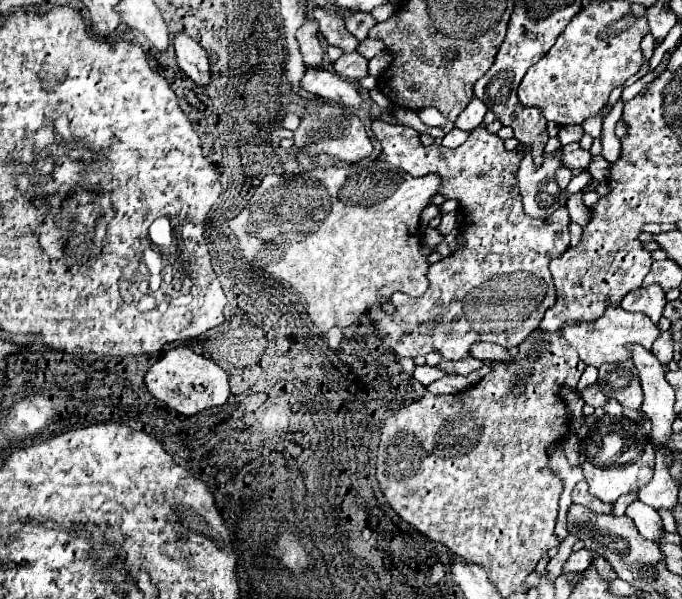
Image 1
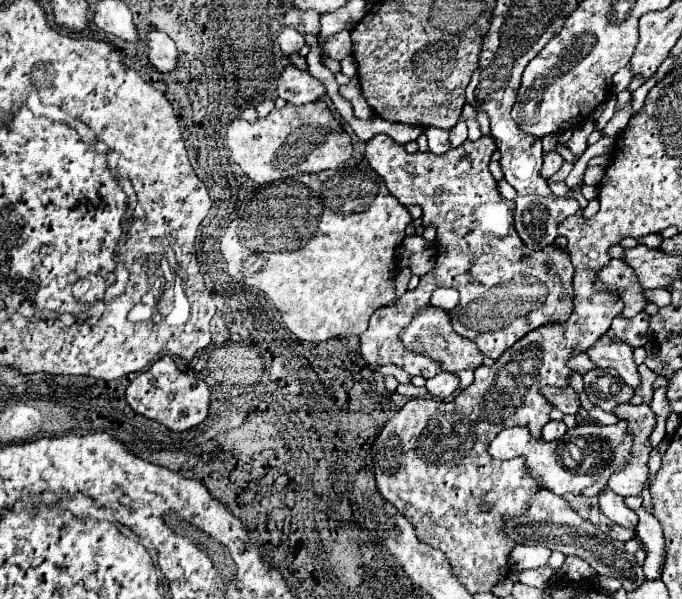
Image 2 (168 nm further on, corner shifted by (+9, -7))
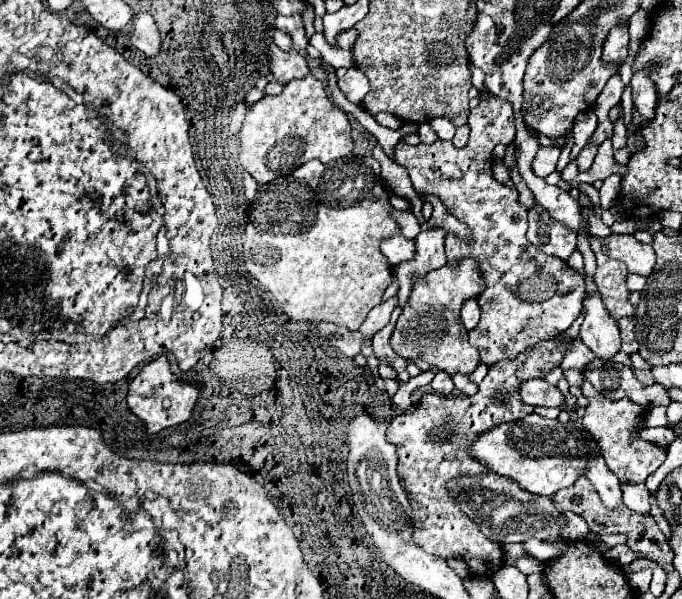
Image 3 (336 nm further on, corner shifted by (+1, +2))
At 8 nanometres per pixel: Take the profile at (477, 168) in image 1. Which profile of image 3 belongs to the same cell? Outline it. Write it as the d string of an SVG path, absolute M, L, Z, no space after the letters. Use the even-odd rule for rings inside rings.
M489 97L489 101L481 101L475 109L469 113L469 143L461 149L457 149L451 141L437 139L431 145L419 143L415 147L399 141L393 149L393 159L407 169L411 183L419 197L423 195L437 195L443 205L449 209L453 217L457 217L461 223L465 223L471 229L471 241L463 241L457 235L445 237L445 251L447 251L447 265L459 265L461 259L469 257L477 261L479 271L485 279L485 289L477 297L481 319L475 329L469 331L469 343L475 345L481 353L483 363L489 367L501 359L513 359L517 353L529 349L529 345L535 345L537 341L555 337L557 333L571 327L571 323L579 317L585 297L585 283L583 275L567 265L567 261L541 253L535 245L529 245L525 231L527 231L527 209L519 203L517 189L509 189L507 185L501 185L493 179L493 149L499 143L511 143L515 137L515 125L513 125L513 109L509 109L507 101L501 101L497 97Z

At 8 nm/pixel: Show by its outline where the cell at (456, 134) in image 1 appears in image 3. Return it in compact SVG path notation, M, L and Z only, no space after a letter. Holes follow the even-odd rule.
M433 119L431 121L431 127L435 129L435 133L439 135L439 139L451 139L455 135L455 125L449 121L449 119Z

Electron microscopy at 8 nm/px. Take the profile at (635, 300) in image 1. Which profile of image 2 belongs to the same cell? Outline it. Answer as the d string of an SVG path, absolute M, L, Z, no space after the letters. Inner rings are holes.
M639 312L635 318L617 316L611 324L611 330L621 342L629 344L635 350L639 346L645 346L647 342L647 324L649 324L647 320L649 320L649 314L645 312Z

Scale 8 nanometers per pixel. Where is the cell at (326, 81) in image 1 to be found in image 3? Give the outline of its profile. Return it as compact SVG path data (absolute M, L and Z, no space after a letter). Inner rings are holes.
M271 47L271 73L281 85L287 85L293 79L305 79L311 71L307 59L297 51L283 51L279 47Z

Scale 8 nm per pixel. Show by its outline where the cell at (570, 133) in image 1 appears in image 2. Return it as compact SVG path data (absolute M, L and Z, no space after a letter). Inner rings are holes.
M585 118L585 122L581 122L581 128L575 128L571 140L567 142L567 148L579 158L585 150L587 150L587 138L593 132L593 120Z

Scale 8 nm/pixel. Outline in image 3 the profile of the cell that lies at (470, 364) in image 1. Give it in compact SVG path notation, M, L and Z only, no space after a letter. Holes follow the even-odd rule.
M437 371L435 373L435 377L431 381L431 387L433 387L433 391L437 395L451 395L451 391L455 389L451 375L449 373L443 373L443 371Z

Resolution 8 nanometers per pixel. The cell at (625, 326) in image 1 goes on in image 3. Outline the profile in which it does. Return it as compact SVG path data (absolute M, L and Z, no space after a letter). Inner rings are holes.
M577 339L575 345L571 345L569 351L567 351L567 355L563 357L561 369L563 369L563 371L569 371L569 369L579 369L579 371L581 371L581 369L585 369L593 359L597 359L597 355Z

